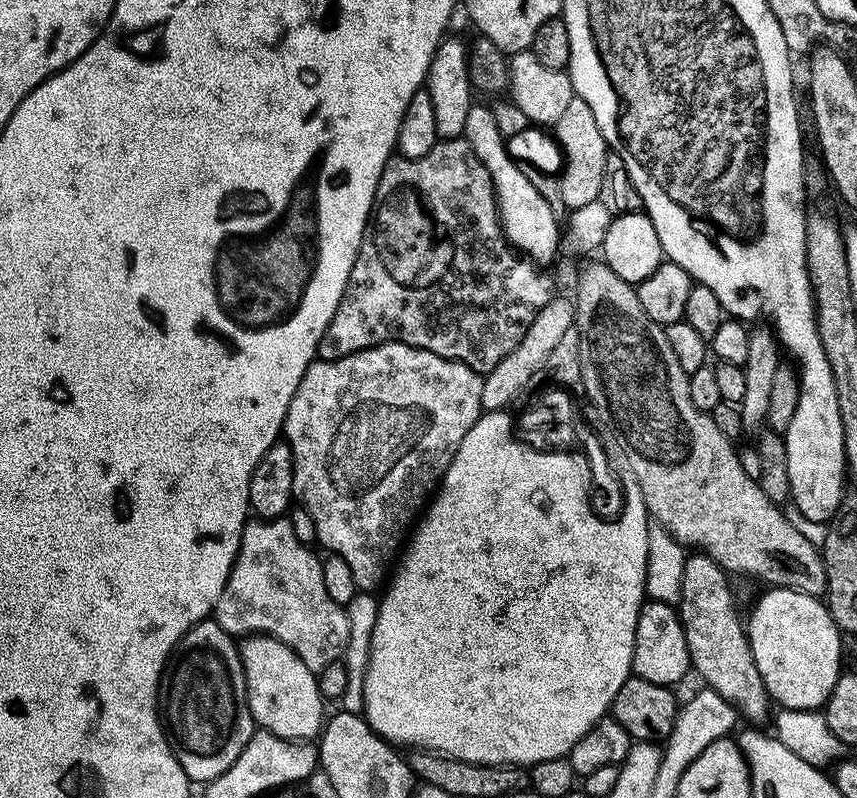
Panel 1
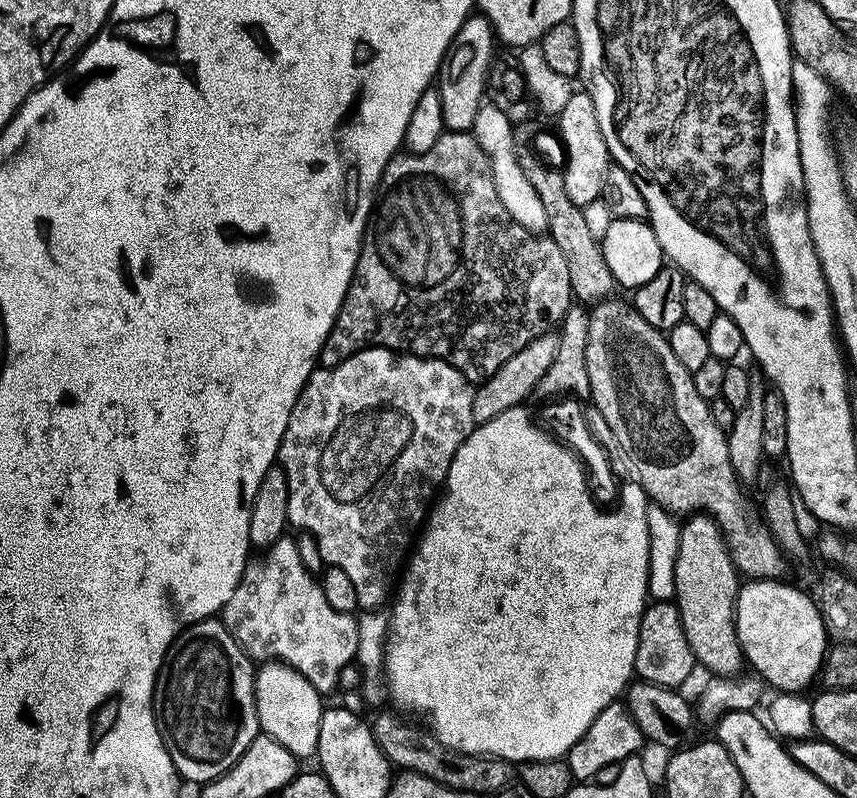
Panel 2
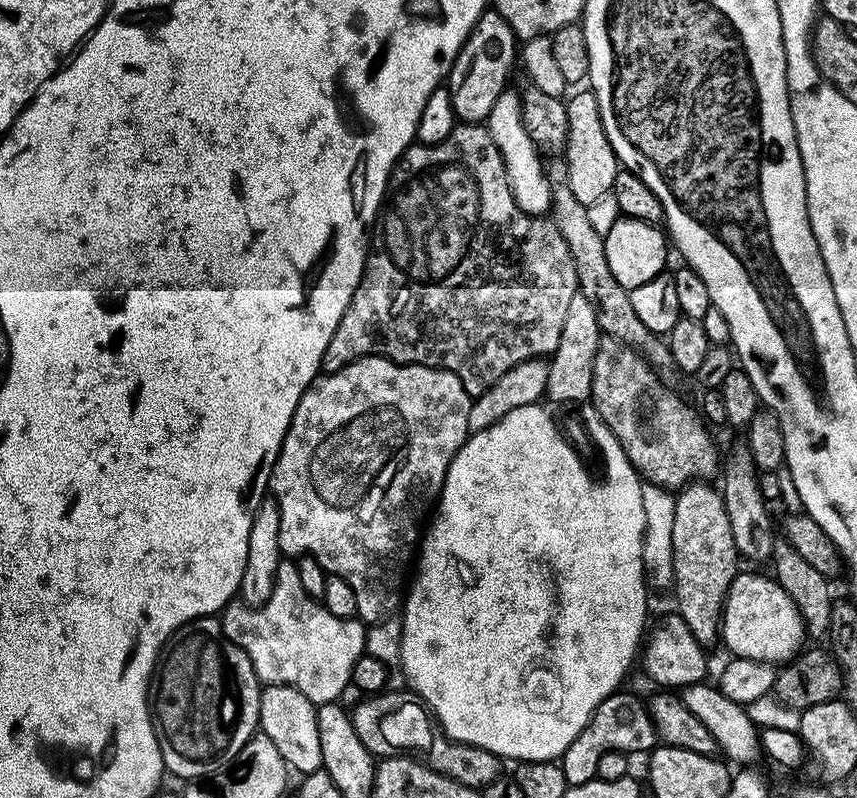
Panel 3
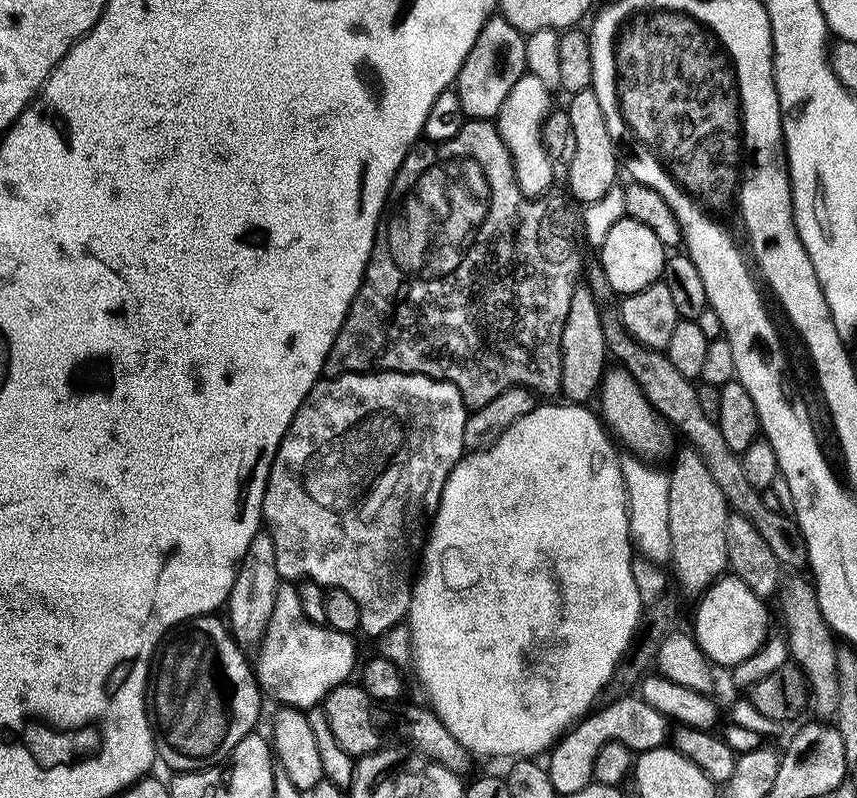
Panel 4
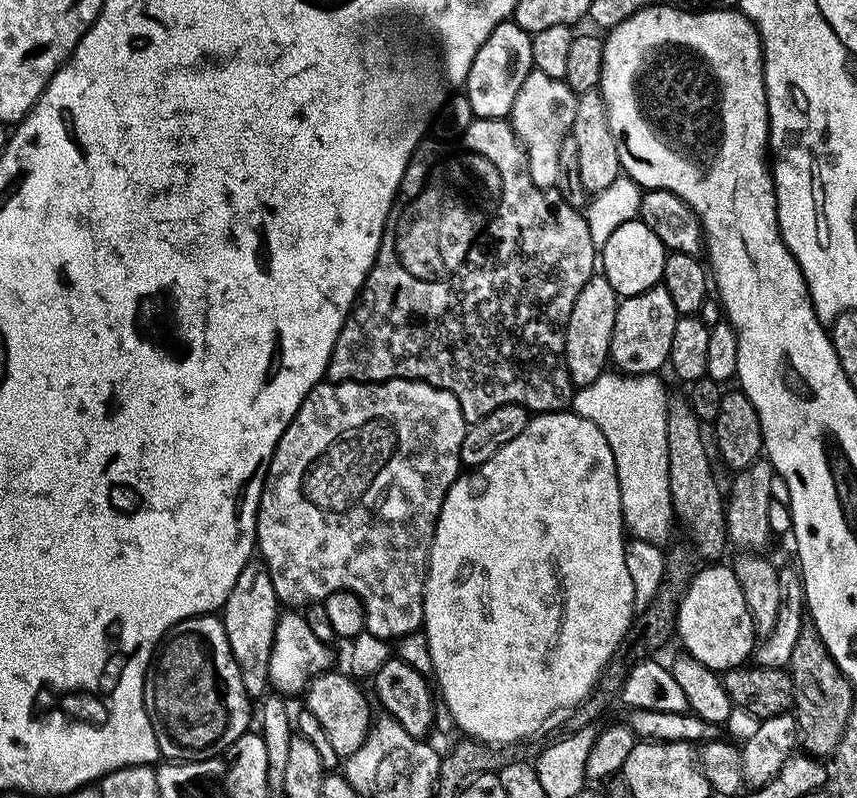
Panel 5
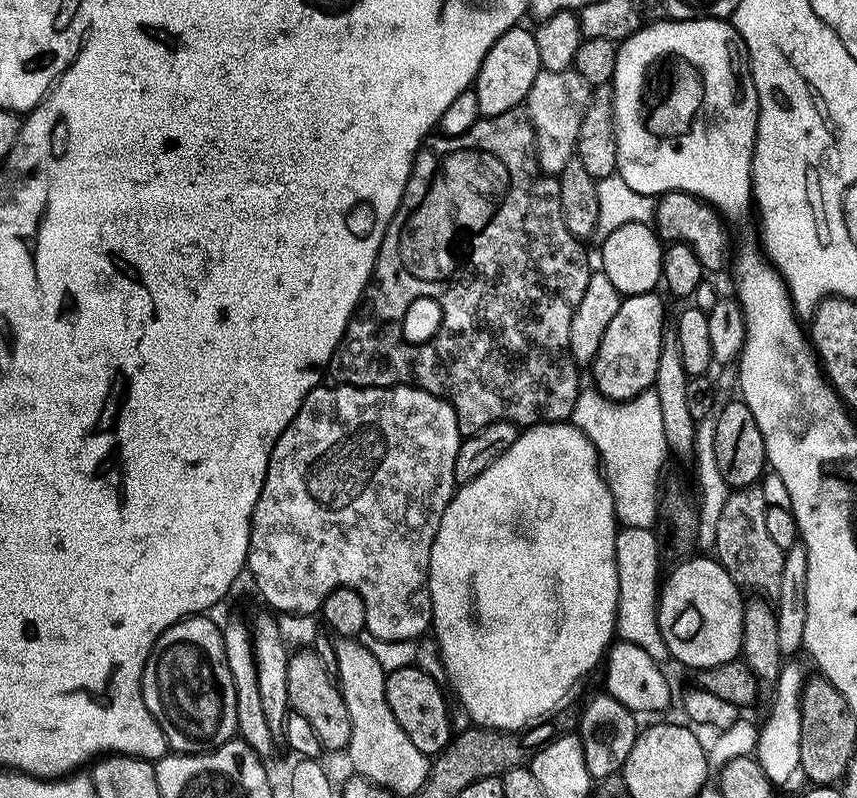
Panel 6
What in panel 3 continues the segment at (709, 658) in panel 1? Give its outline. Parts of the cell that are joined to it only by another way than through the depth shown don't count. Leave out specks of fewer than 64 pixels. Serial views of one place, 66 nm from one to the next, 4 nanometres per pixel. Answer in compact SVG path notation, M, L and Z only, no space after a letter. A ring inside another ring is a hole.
M693 482L676 496L676 509L674 510L674 593L680 603L678 615L684 619L686 626L696 635L701 644L711 645L712 639L717 639L722 628L722 613L724 599L728 597L730 586L735 582L741 571L742 558L736 551L734 530L724 505L723 495L712 489L708 482Z

